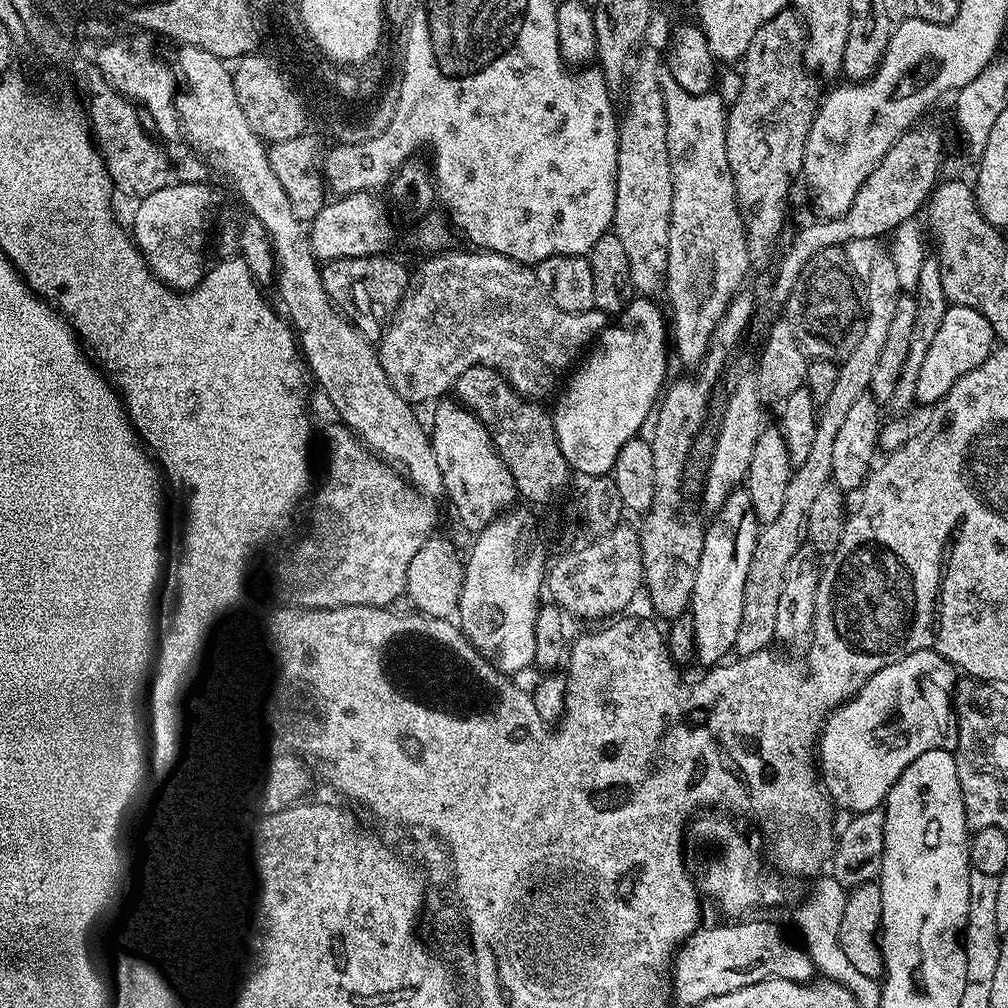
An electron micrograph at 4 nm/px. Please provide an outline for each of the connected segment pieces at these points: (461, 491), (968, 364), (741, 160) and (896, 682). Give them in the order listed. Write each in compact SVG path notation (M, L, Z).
M448 396L438 400L433 408L434 430L432 428L430 441L440 468L443 491L449 494L451 505L456 508L460 505L460 500L504 500L504 509L509 509L518 498L516 480L499 450L497 452L485 426L487 423L476 412Z
M961 304L949 306L918 373L915 403L935 406L950 390L950 386L954 386L954 382L962 378L962 374L978 370L978 366L986 362L986 358L997 344L990 322L986 322L986 318L978 314L978 310L970 310L970 306Z
M795 7L774 14L746 50L740 93L728 108L726 156L744 216L748 253L756 262L766 259L776 244L788 212L788 191L792 179L801 175L806 138L822 99L821 81L804 65L805 39L804 19Z
M930 649L918 650L874 674L851 700L844 701L829 716L823 730L826 734L824 765L827 768L831 789L828 795L835 807L849 808L855 814L881 807L888 798L894 782L926 750L955 749L960 737L960 725L954 715L954 689L958 679L957 669L945 656Z

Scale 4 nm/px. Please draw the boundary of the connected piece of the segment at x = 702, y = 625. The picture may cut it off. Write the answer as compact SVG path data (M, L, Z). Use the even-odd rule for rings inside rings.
M742 488L728 496L713 520L712 527L710 524L705 529L702 558L690 605L696 656L705 666L717 665L735 647L745 608L745 586L760 529L753 500Z

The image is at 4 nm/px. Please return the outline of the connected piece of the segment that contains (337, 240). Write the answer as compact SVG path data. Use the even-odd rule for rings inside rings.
M371 191L354 192L341 195L333 199L334 202L325 203L324 209L310 221L310 239L312 241L312 254L317 260L327 262L338 258L362 258L363 256L379 256L389 251L388 243L392 240L392 224L388 221L388 212L379 200L379 195Z

